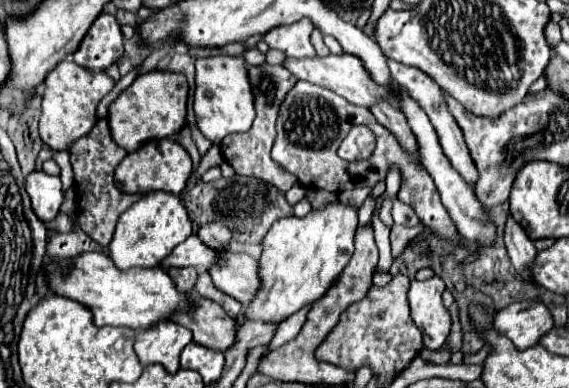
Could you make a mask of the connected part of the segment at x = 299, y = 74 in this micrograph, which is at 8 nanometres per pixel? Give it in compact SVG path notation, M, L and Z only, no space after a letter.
M341 53L341 55L327 55L327 57L307 57L307 59L293 59L293 57L287 57L283 61L283 67L289 69L297 79L303 79L303 81L309 81L309 83L317 83L321 87L327 87L331 91L335 91L337 95L349 99L353 105L363 105L363 107L369 107L373 105L373 101L379 101L379 99L393 99L391 91L385 89L385 87L377 87L377 83L373 83L373 79L369 77L369 73L365 73L365 67L361 65L361 61L357 61L357 57L351 57L347 53Z

